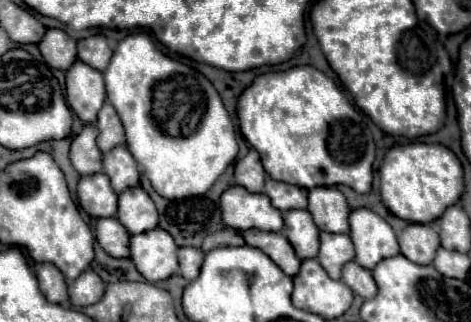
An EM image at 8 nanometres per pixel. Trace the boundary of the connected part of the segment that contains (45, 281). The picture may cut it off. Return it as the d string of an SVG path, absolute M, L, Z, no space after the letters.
M40 263L36 265L36 275L40 289L44 297L50 303L68 305L68 293L66 293L66 277L60 273L60 269L52 263Z

